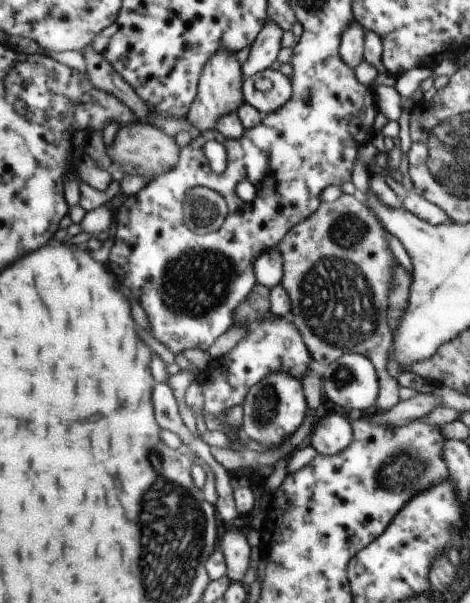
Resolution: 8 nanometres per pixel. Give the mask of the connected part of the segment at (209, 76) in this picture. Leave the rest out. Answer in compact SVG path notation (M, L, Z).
M221 49L218 54L215 54L206 63L206 67L202 71L201 79L198 82L198 97L195 98L193 105L190 106L186 120L193 127L197 127L200 133L215 130L215 123L217 123L219 117L237 111L244 104L244 84L243 67L239 63L236 53Z

